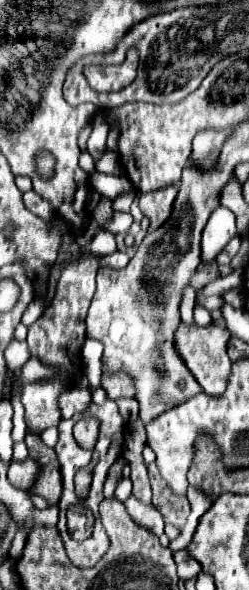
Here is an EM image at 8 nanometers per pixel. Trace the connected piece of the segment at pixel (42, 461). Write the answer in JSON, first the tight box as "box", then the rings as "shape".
{"box":[25,433,61,499],"shape":[[[27,433],[25,443],[29,447],[29,457],[33,457],[39,463],[37,481],[29,493],[43,495],[45,499],[61,499],[61,479],[55,449],[49,449],[37,433]]]}

